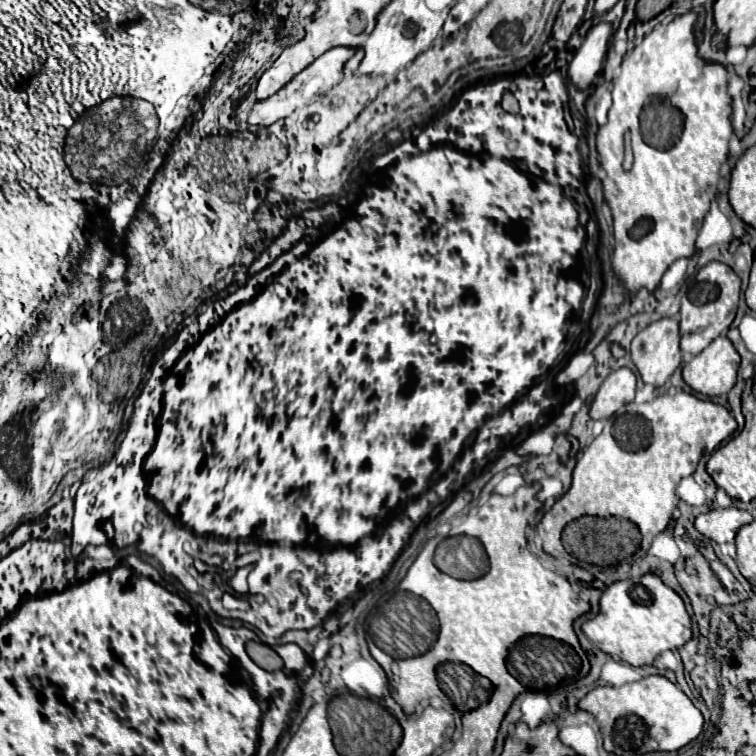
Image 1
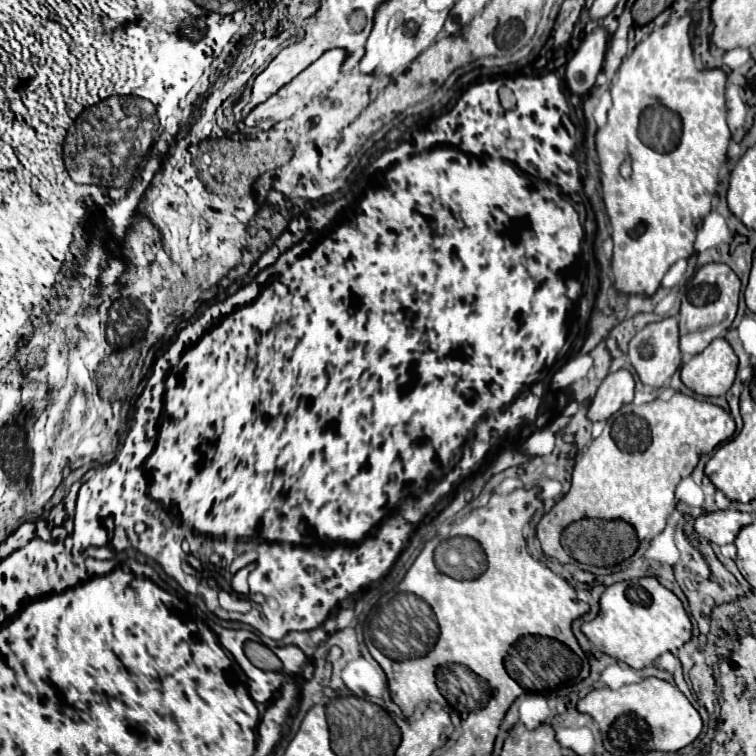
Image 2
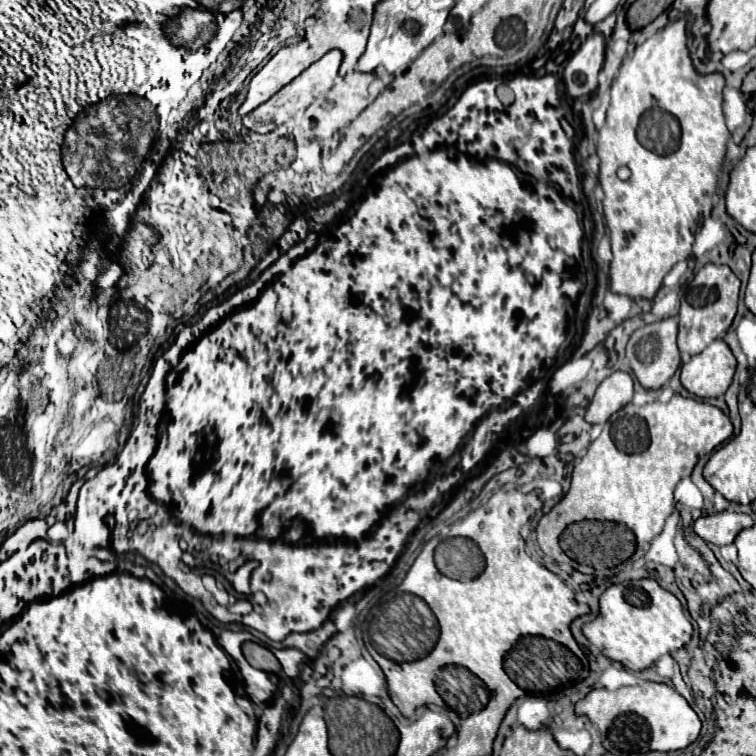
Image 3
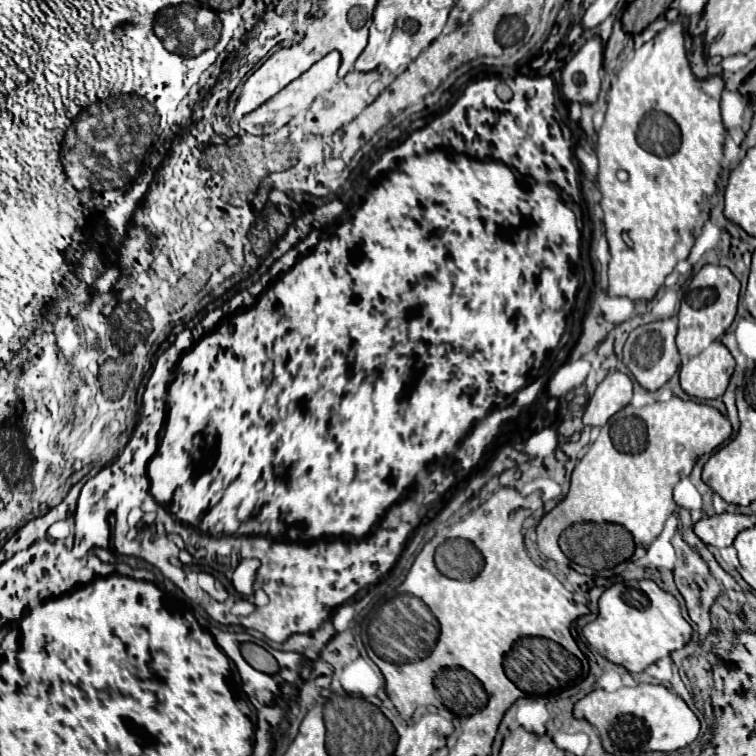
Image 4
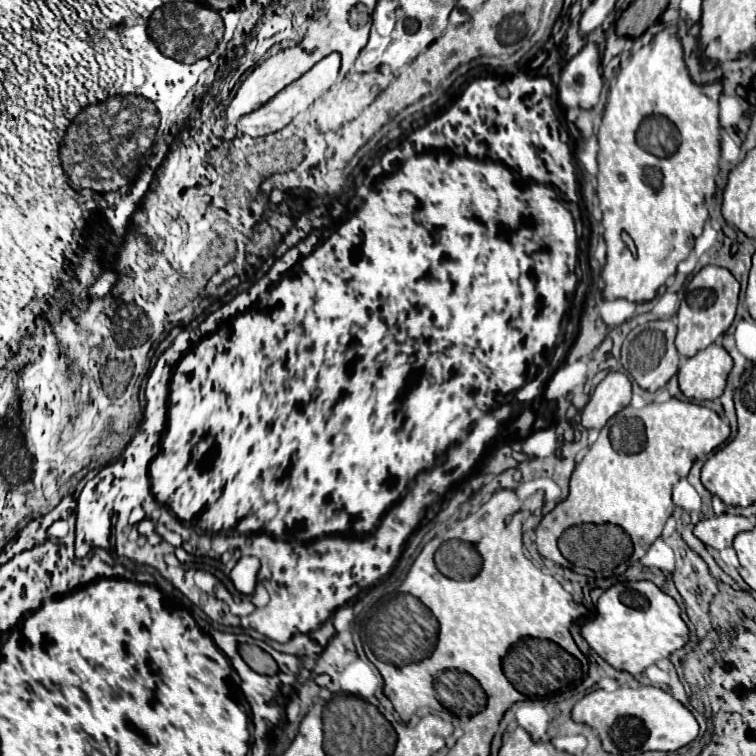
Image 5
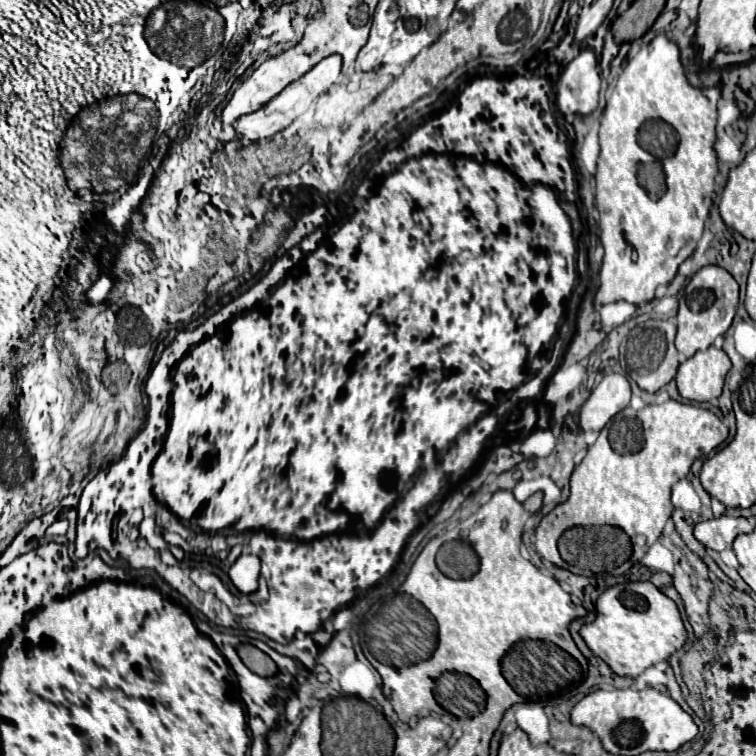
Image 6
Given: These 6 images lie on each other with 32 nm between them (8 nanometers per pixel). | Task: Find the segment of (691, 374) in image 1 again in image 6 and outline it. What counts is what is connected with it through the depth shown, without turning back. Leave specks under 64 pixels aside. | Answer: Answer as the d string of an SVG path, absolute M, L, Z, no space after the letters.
M710 346L704 352L696 352L692 358L684 360L676 374L676 384L686 400L710 402L722 394L724 378L732 362L722 348Z

